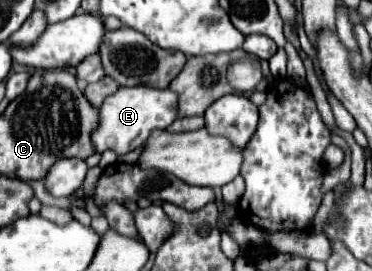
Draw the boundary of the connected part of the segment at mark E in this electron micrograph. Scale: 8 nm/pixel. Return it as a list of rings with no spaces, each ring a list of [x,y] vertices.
[[[133,86],[133,88],[119,88],[115,94],[105,98],[103,106],[99,108],[101,122],[99,128],[93,132],[93,144],[97,152],[115,150],[117,154],[127,154],[141,146],[153,130],[165,130],[177,118],[177,102],[179,96],[165,88],[151,88],[151,86]]]

